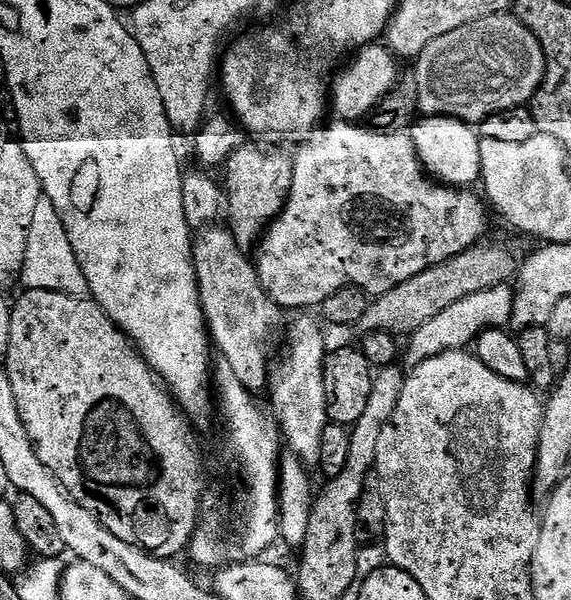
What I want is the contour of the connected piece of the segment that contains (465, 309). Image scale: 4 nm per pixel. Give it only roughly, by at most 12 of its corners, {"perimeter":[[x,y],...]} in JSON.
{"perimeter":[[509,284],[468,295],[409,334],[405,368],[509,326]]}

